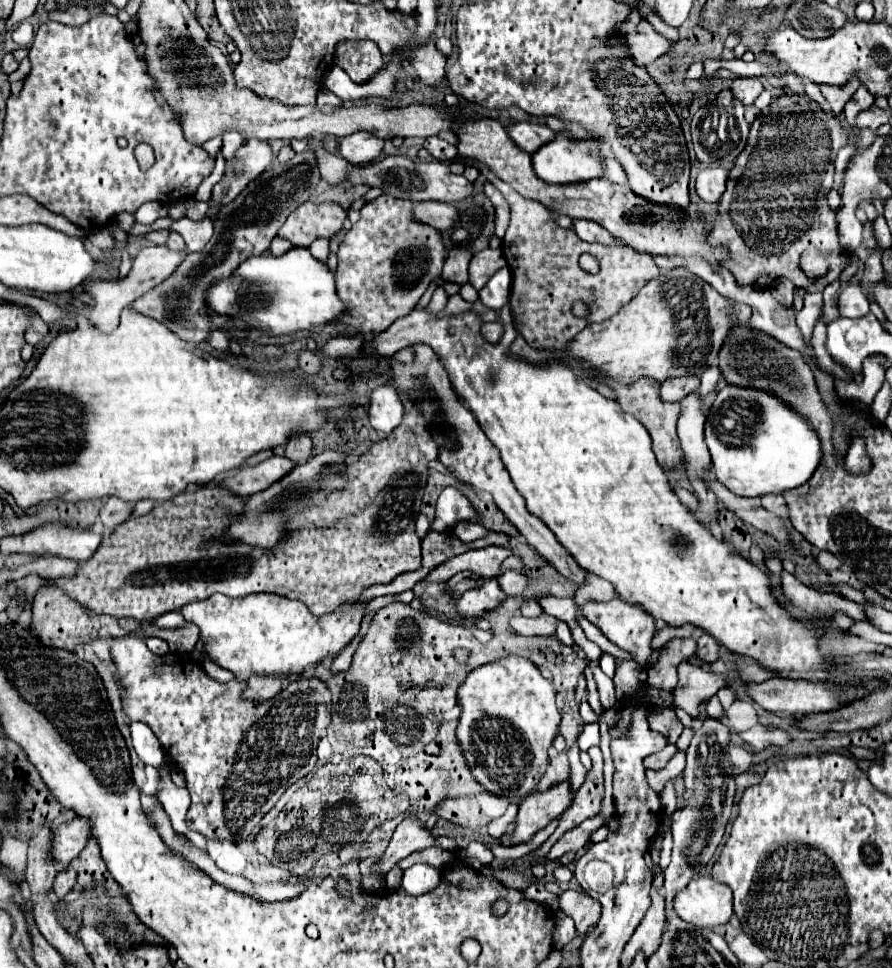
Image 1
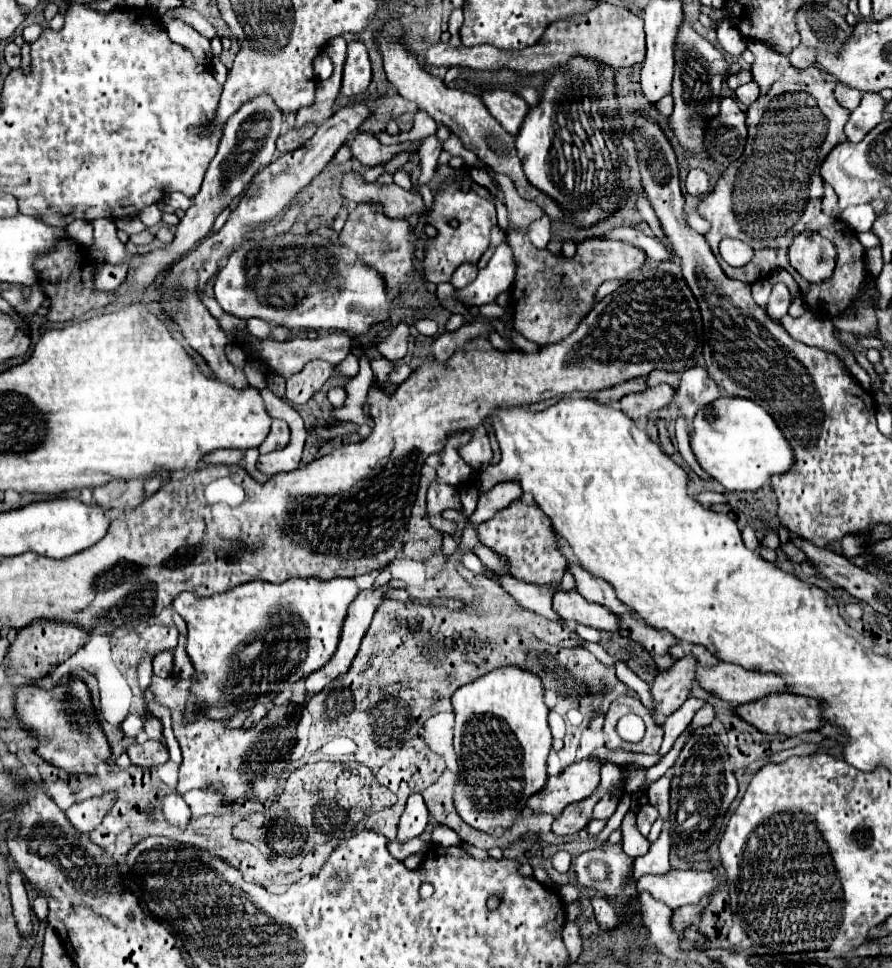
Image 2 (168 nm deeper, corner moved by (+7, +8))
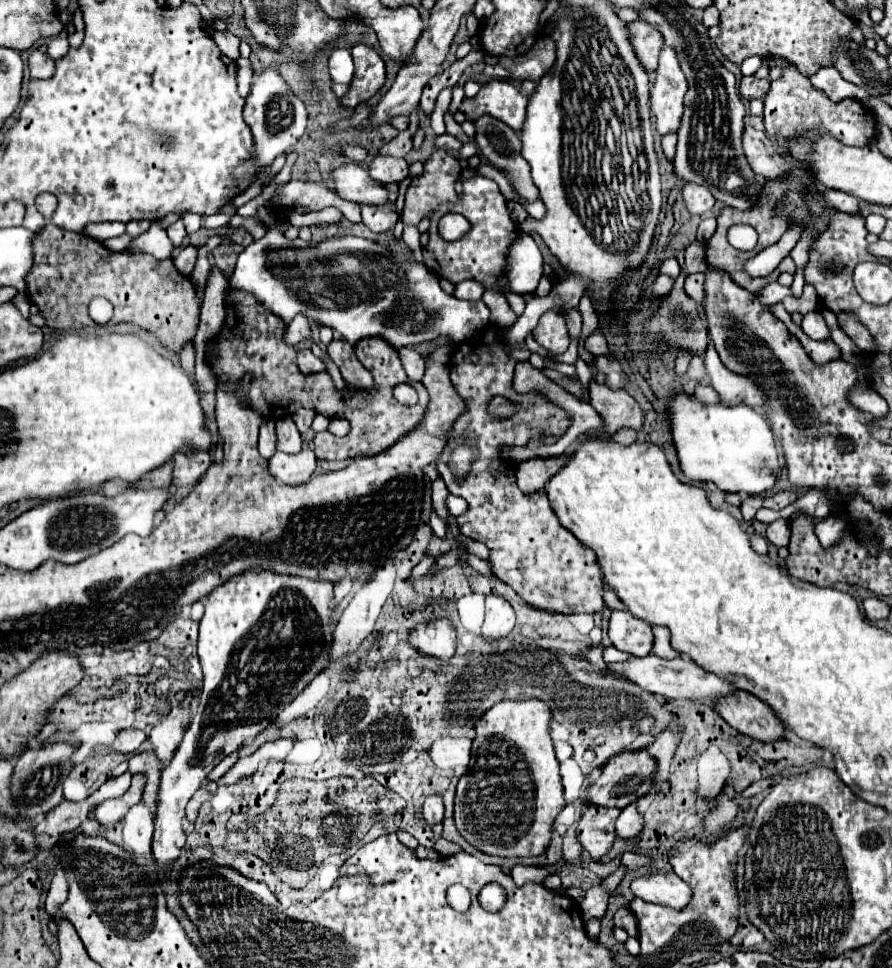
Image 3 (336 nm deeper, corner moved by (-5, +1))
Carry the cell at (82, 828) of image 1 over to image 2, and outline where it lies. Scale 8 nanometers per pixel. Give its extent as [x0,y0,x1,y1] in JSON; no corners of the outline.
[65,793,117,833]

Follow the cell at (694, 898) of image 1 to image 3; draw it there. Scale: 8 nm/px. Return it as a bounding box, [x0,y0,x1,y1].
[631,874,693,910]

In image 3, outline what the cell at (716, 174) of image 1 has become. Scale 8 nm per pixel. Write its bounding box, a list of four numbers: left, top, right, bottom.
[683,182,715,216]

